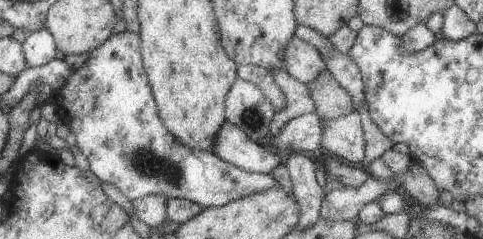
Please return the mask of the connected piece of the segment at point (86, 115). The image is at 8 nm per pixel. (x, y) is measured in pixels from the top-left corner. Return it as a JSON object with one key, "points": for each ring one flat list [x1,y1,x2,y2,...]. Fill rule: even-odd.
{"points":[[133,32,113,34,106,42,89,52,85,63,72,69,65,82,52,84,58,120,69,127,75,136,77,148,89,163,90,171,100,183,115,186,125,198,133,201,148,195,184,199,202,208,221,207,245,196,269,190,277,185,270,174,251,173,240,170,218,158,212,152,194,150,181,145,163,126,157,114,154,96,142,66,140,37]]}

